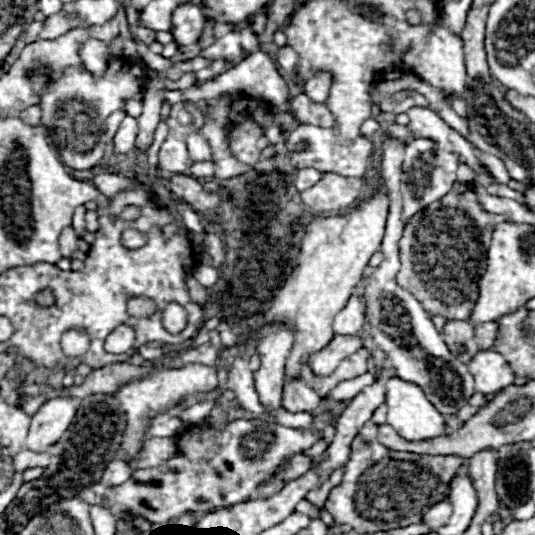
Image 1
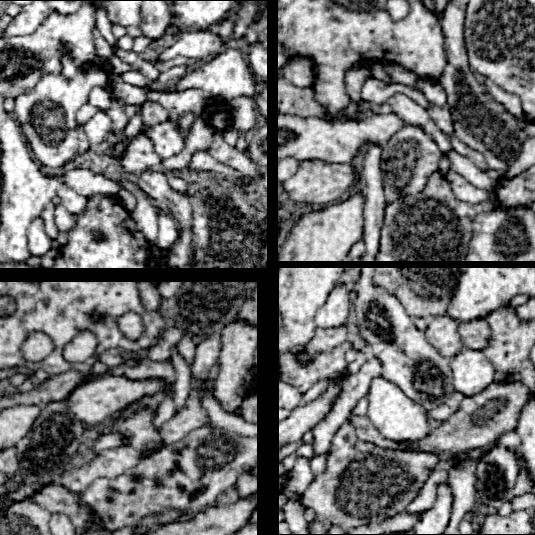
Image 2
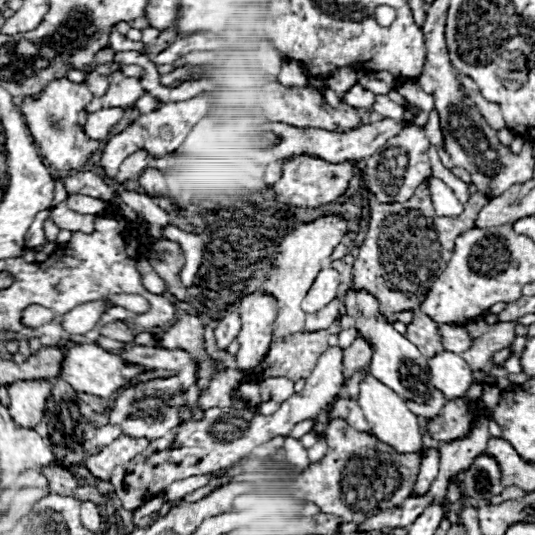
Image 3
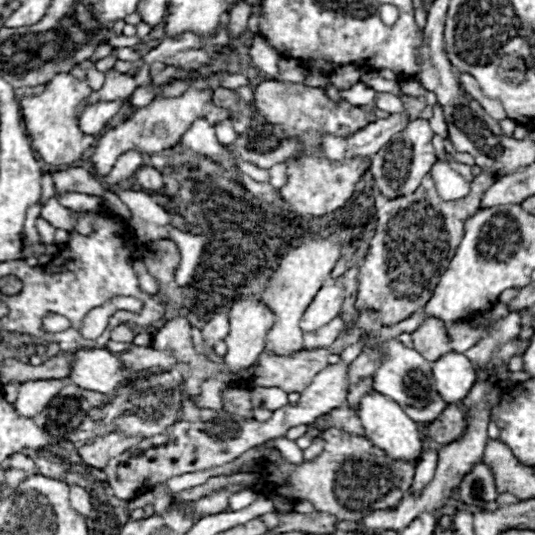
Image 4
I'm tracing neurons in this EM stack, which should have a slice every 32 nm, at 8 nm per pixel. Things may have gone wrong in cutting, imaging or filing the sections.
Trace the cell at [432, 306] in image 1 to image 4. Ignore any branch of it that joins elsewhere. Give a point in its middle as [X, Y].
[415, 241]

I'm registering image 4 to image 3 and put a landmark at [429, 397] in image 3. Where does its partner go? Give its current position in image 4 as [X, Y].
[429, 401]

